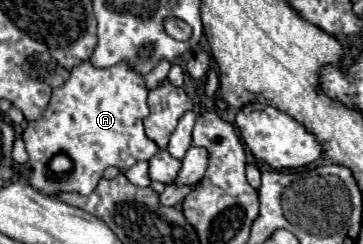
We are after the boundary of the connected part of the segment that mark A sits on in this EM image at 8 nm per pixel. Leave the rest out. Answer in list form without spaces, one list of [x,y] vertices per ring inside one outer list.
[[[88,61],[80,63],[76,69],[72,69],[70,79],[60,89],[52,91],[52,101],[44,117],[40,121],[28,123],[26,131],[22,133],[28,161],[18,167],[18,175],[24,177],[26,171],[30,171],[26,175],[28,183],[48,197],[56,197],[58,193],[90,195],[96,189],[98,181],[104,177],[106,167],[112,165],[126,171],[134,163],[146,161],[148,157],[156,155],[160,151],[158,145],[144,135],[144,119],[150,113],[146,97],[148,89],[144,85],[144,79],[128,69],[126,63],[118,63],[108,69],[96,69],[88,65]]]

